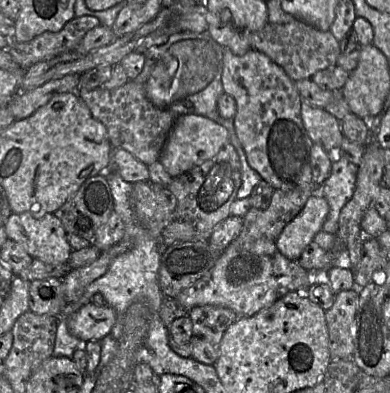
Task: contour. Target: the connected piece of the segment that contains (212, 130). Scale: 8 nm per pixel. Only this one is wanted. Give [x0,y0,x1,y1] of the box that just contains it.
[160,114,229,178]

